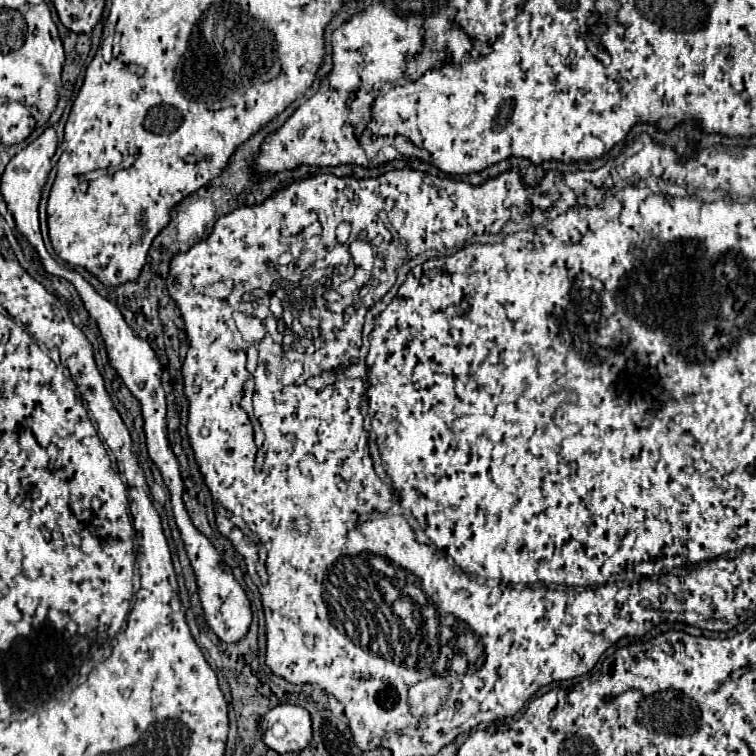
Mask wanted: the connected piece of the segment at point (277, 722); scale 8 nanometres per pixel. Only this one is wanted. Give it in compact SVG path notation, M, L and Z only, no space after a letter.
M279 704L269 710L259 724L263 742L279 752L301 752L313 738L311 716L303 706Z

